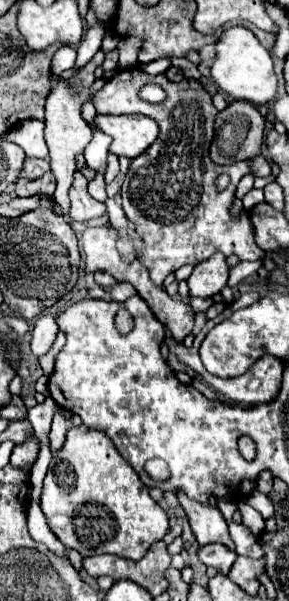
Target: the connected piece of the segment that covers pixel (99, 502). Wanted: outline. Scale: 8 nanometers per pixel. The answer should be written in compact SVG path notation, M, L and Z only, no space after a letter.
M84 424L70 428L64 446L52 456L42 488L42 512L48 528L58 536L58 540L66 548L78 550L82 556L116 554L138 560L148 552L150 544L162 540L168 530L166 512L150 498L148 488L142 484L136 470L118 454L116 446L102 430L94 430Z

